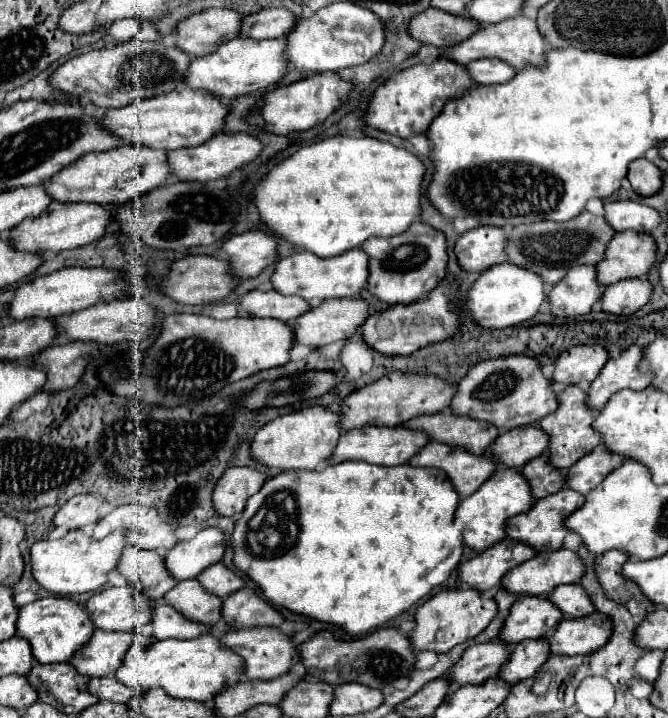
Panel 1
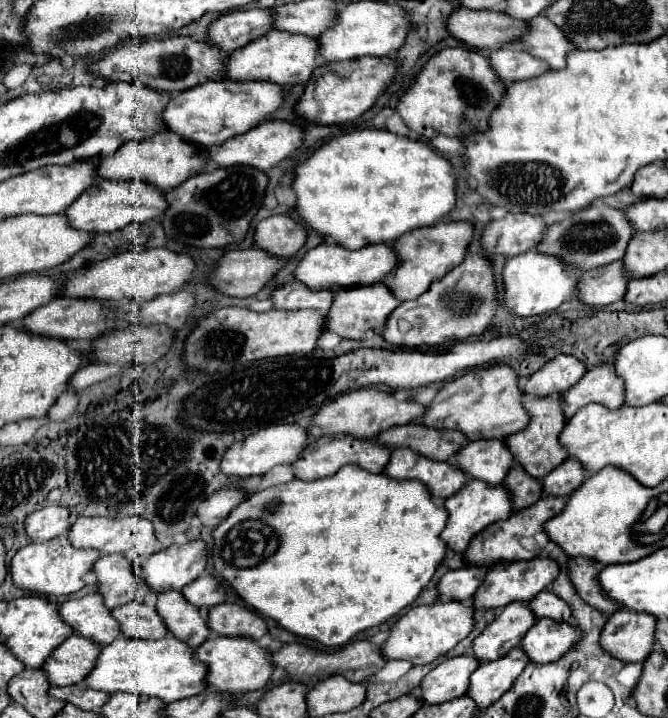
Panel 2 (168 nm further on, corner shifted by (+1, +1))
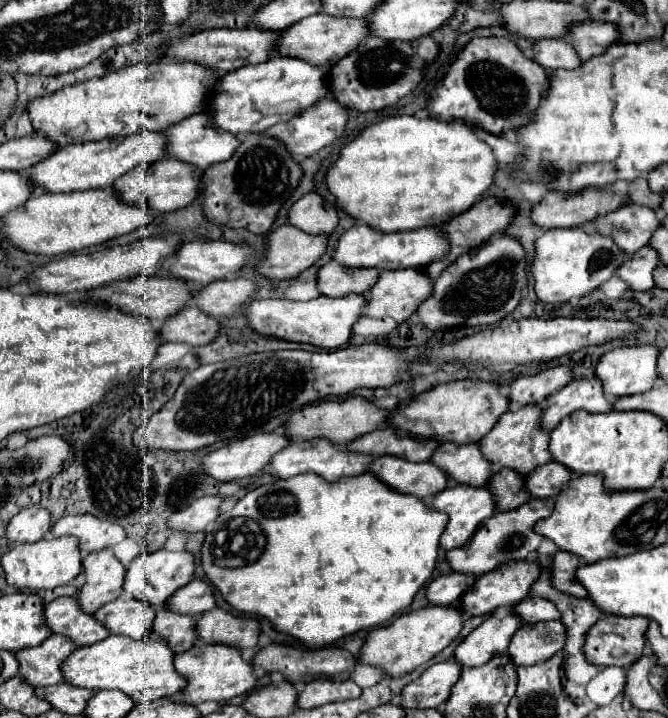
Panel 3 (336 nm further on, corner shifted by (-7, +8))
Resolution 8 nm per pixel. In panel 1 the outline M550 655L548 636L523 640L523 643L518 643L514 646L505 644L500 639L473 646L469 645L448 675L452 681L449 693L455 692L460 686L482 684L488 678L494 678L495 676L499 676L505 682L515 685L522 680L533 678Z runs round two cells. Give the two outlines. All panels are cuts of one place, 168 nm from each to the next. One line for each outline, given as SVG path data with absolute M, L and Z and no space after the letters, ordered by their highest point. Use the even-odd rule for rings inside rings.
M548 636L523 640L513 646L512 655L502 667L499 678L511 685L533 678L550 655Z
M500 639L469 645L448 675L452 681L449 693L460 686L482 684L488 678L499 676L512 652L513 646Z

